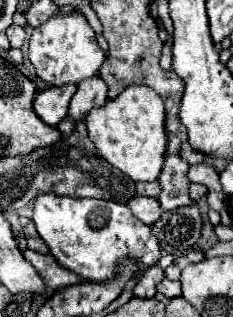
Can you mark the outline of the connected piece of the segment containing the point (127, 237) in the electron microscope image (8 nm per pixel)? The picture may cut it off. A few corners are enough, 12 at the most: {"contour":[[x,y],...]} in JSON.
{"contour":[[44,193],[32,221],[54,259],[88,281],[160,257],[122,203]]}

